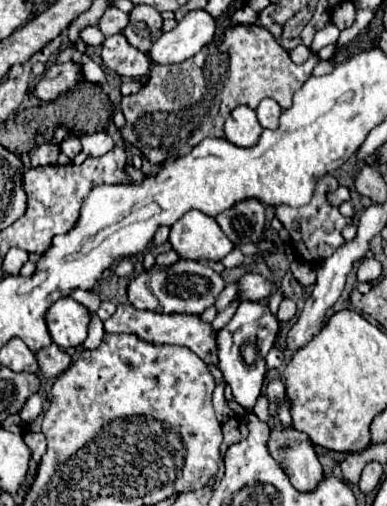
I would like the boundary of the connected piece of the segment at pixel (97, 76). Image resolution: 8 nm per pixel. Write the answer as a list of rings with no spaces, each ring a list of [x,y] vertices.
[[[82,55],[80,57],[80,69],[82,69],[82,75],[86,81],[92,81],[92,83],[104,83],[106,77],[104,77],[104,71],[98,63],[94,63],[88,55]]]

